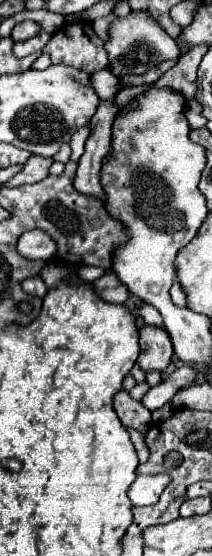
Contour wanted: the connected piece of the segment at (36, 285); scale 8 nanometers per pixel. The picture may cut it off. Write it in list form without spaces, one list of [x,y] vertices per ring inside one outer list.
[[[32,276],[32,278],[26,278],[26,280],[22,280],[22,290],[26,292],[26,294],[32,294],[32,296],[38,296],[38,298],[42,298],[44,296],[44,290],[48,290],[46,288],[46,284],[38,278],[38,276]]]

